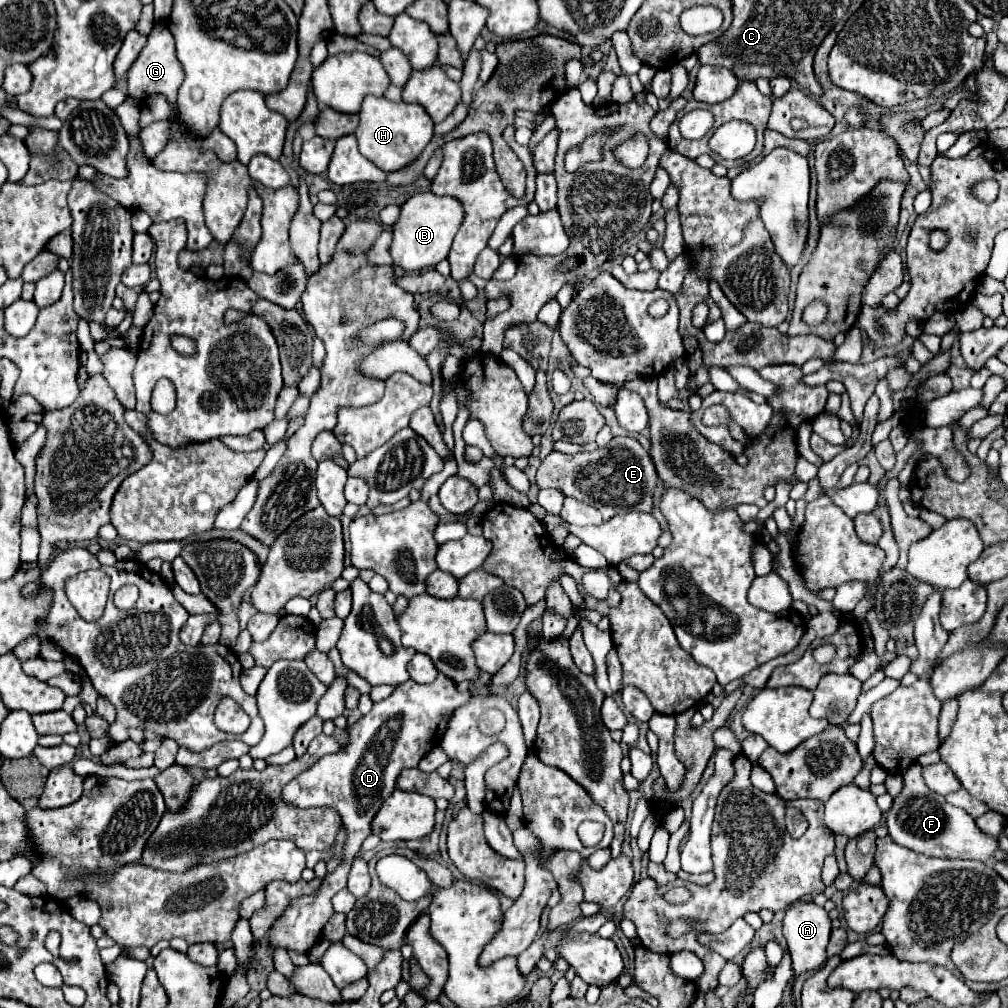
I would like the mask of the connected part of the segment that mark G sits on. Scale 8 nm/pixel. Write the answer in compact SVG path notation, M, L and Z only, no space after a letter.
M164 21L154 23L146 47L142 49L142 53L138 55L138 59L134 61L134 65L128 71L128 81L126 81L126 95L142 99L144 95L152 95L152 93L162 93L166 95L166 99L170 103L174 103L178 85L182 83L182 65L178 65L176 59L176 49L174 49L174 37L168 29L168 25Z

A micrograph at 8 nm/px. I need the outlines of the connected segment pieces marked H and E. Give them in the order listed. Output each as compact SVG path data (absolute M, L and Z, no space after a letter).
M368 95L362 103L356 137L360 153L366 159L370 159L376 167L380 167L384 173L392 173L408 167L412 161L420 157L424 147L434 137L434 123L426 109L422 109L422 105L410 105L404 101L394 103L386 97Z
M612 437L606 447L600 447L590 453L564 455L552 451L538 467L536 483L540 489L554 487L568 497L578 497L588 505L594 505L604 521L610 521L614 515L630 511L652 511L652 493L656 485L656 469L650 455L642 445L632 437Z

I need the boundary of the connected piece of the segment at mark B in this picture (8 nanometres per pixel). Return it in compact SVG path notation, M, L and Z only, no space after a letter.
M430 191L412 195L402 205L400 219L392 231L394 239L390 245L390 253L392 253L394 265L400 265L402 269L408 269L408 271L434 267L436 263L448 257L454 235L458 233L462 221L464 221L464 207L460 201L456 201L456 197L448 197L448 195L440 197Z

